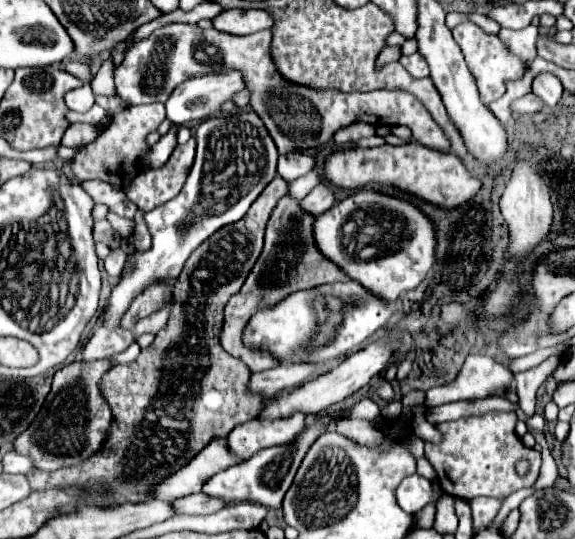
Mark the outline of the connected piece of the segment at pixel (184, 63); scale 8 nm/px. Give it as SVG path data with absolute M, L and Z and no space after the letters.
M167 24L157 28L147 40L133 44L123 62L115 68L117 80L127 80L127 104L149 104L167 102L169 94L187 78L243 70L245 86L251 90L251 108L265 122L269 134L273 136L281 154L319 148L327 144L339 128L353 122L369 122L373 126L395 126L403 124L413 130L419 144L431 146L431 150L451 152L449 138L441 126L431 118L423 104L407 92L399 90L373 90L373 92L353 92L343 94L337 90L315 90L305 86L295 86L277 74L271 54L271 32L259 30L249 36L231 36L217 30L201 30L197 24Z

